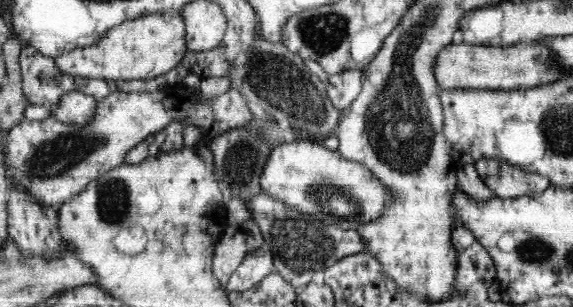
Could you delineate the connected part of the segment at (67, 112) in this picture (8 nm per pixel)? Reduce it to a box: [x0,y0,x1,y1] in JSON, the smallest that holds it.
[51,89,96,126]

